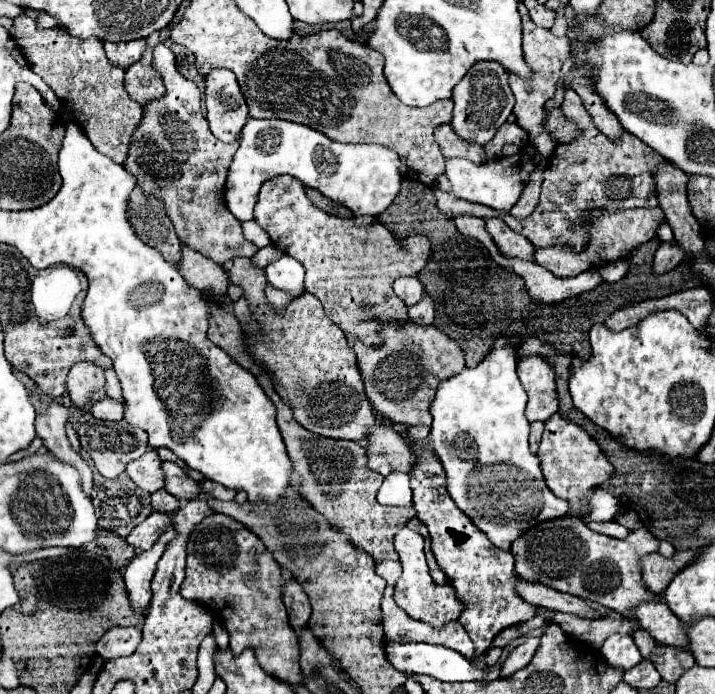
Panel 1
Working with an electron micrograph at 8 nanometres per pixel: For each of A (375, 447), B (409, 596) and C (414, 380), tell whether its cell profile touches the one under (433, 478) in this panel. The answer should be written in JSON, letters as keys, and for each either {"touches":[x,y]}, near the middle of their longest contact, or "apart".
{"A":{"touches":[407,443]},"B":{"touches":[458,598]},"C":{"touches":[401,423]}}

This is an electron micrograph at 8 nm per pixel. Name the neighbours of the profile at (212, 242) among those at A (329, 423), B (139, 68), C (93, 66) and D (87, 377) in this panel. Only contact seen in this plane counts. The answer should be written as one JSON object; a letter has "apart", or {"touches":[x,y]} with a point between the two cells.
{"A":{"touches":[236,257]},"B":{"touches":[159,75]},"C":{"touches":[132,135]},"D":"apart"}

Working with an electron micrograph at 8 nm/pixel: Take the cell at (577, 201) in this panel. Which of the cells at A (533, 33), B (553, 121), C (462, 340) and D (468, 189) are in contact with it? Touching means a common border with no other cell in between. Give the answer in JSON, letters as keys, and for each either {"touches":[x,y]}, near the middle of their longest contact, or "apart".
{"A":{"touches":[553,151]},"B":{"touches":[572,122]},"C":{"touches":[437,206]},"D":{"touches":[478,203]}}

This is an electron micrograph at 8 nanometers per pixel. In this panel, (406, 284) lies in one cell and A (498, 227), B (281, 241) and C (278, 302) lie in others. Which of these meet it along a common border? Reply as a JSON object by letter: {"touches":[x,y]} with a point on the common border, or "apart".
{"A":"apart","B":{"touches":[396,293]},"C":"apart"}

